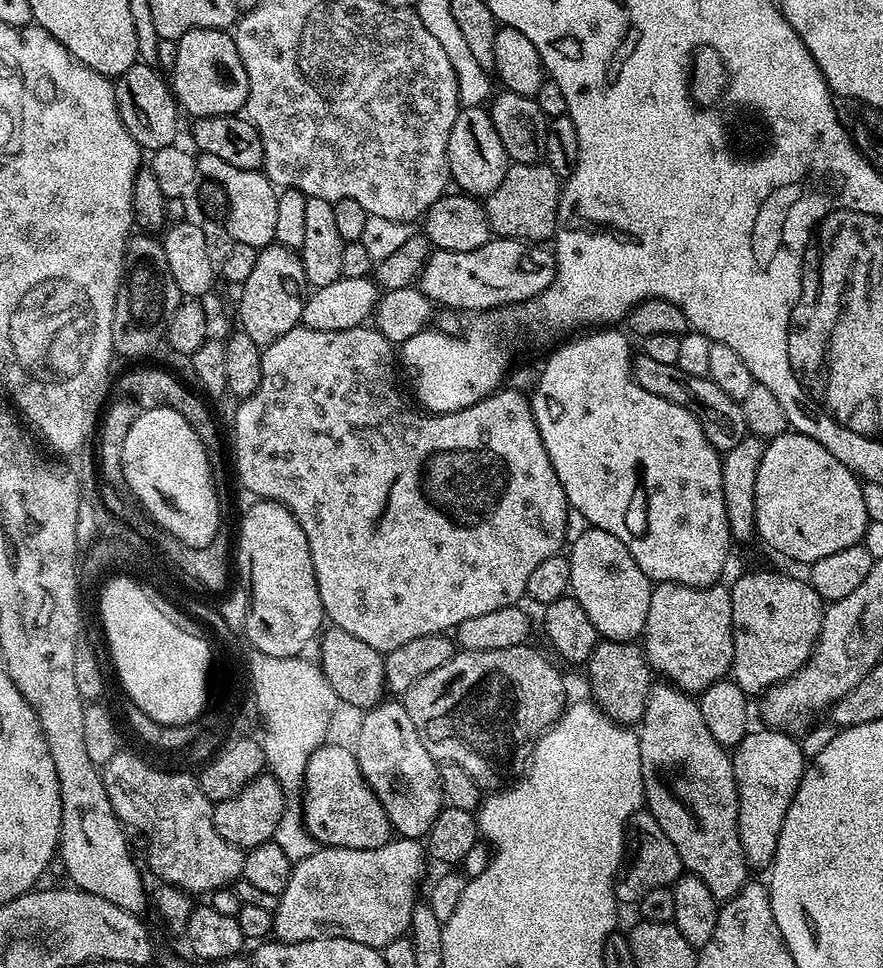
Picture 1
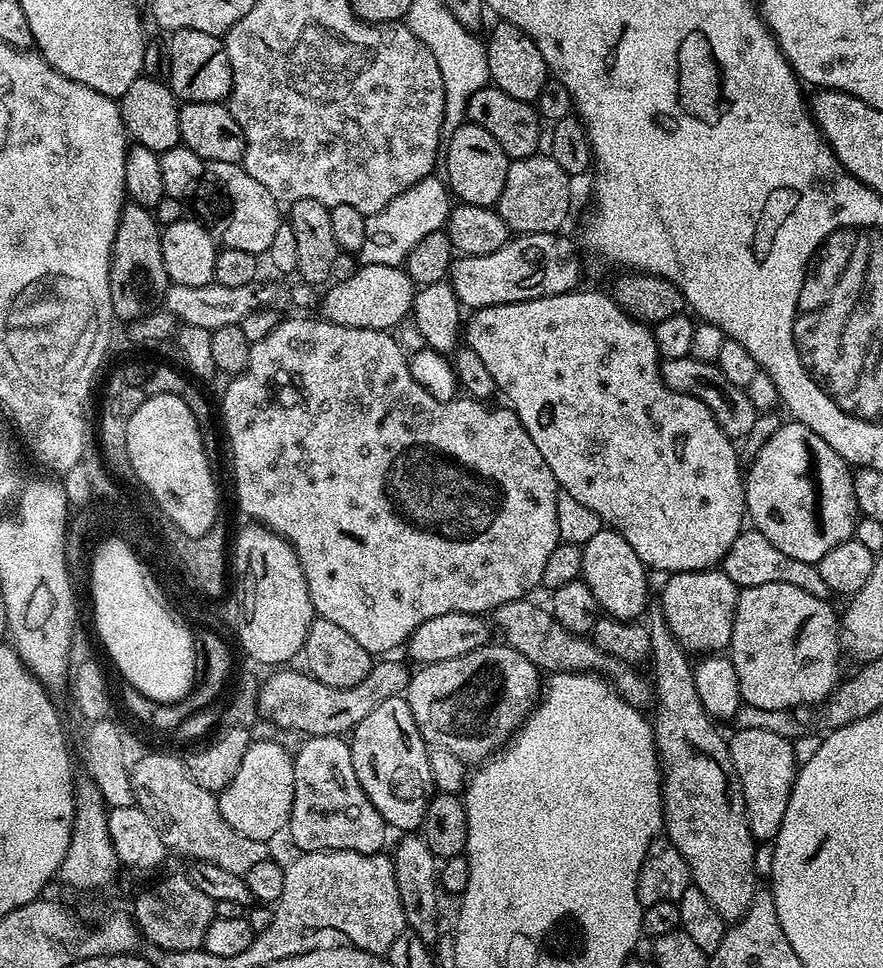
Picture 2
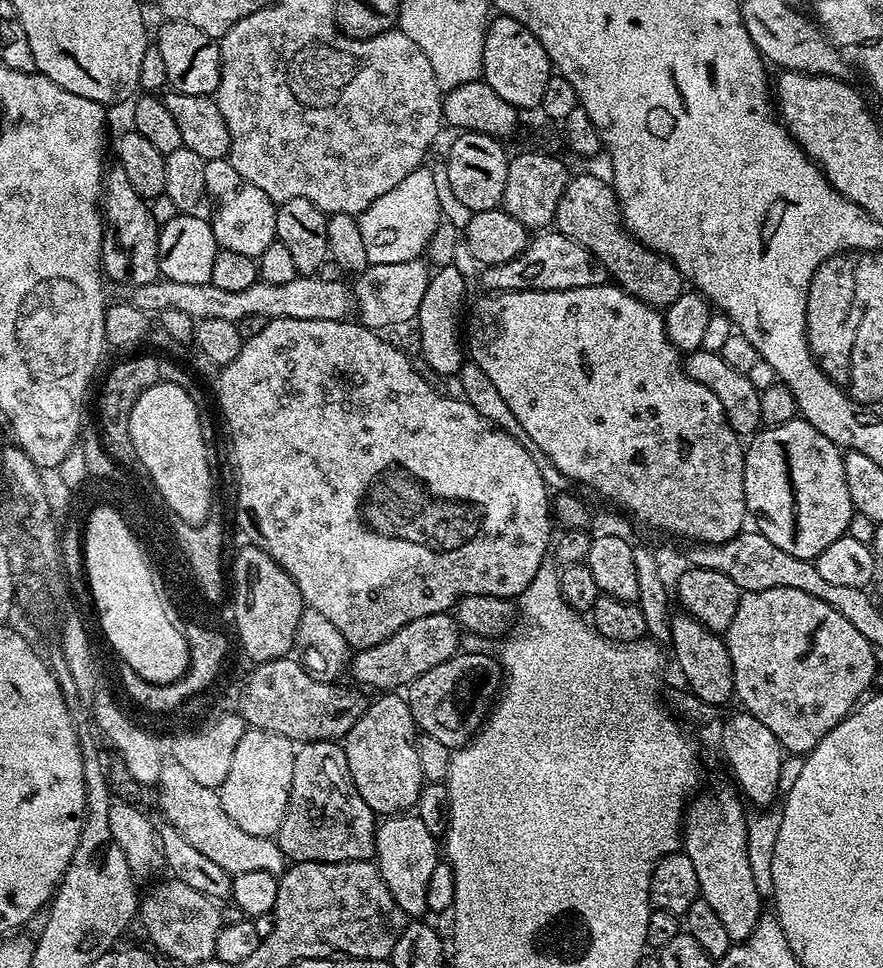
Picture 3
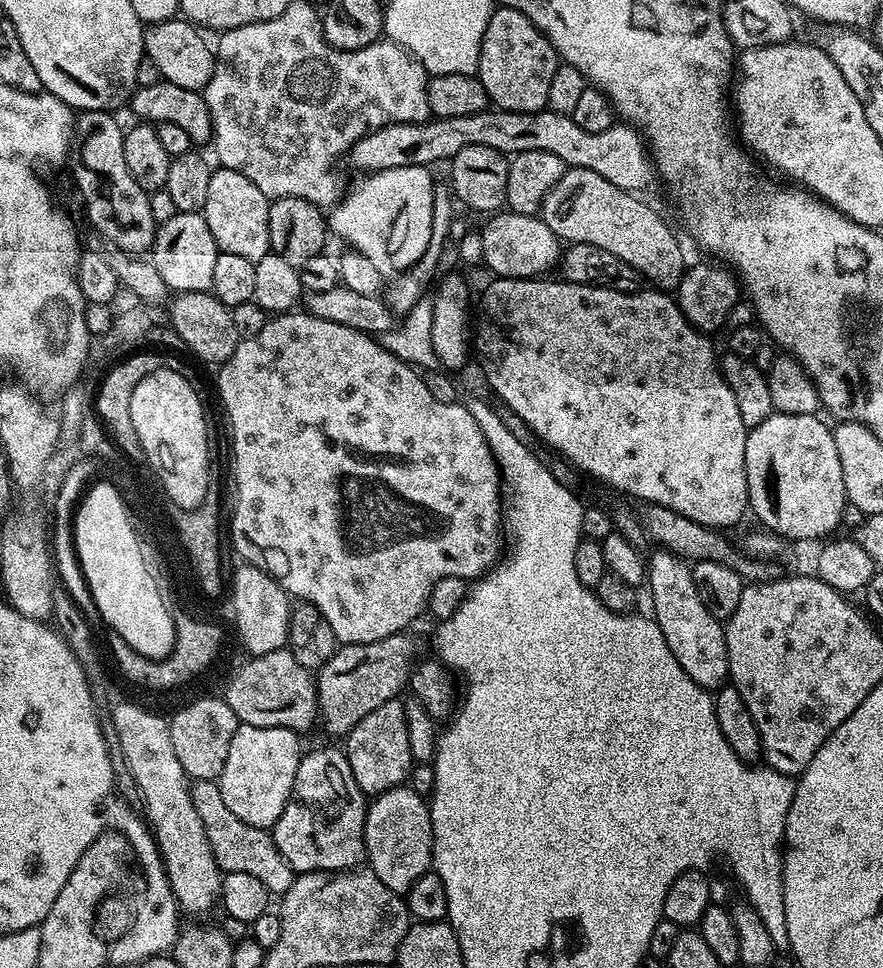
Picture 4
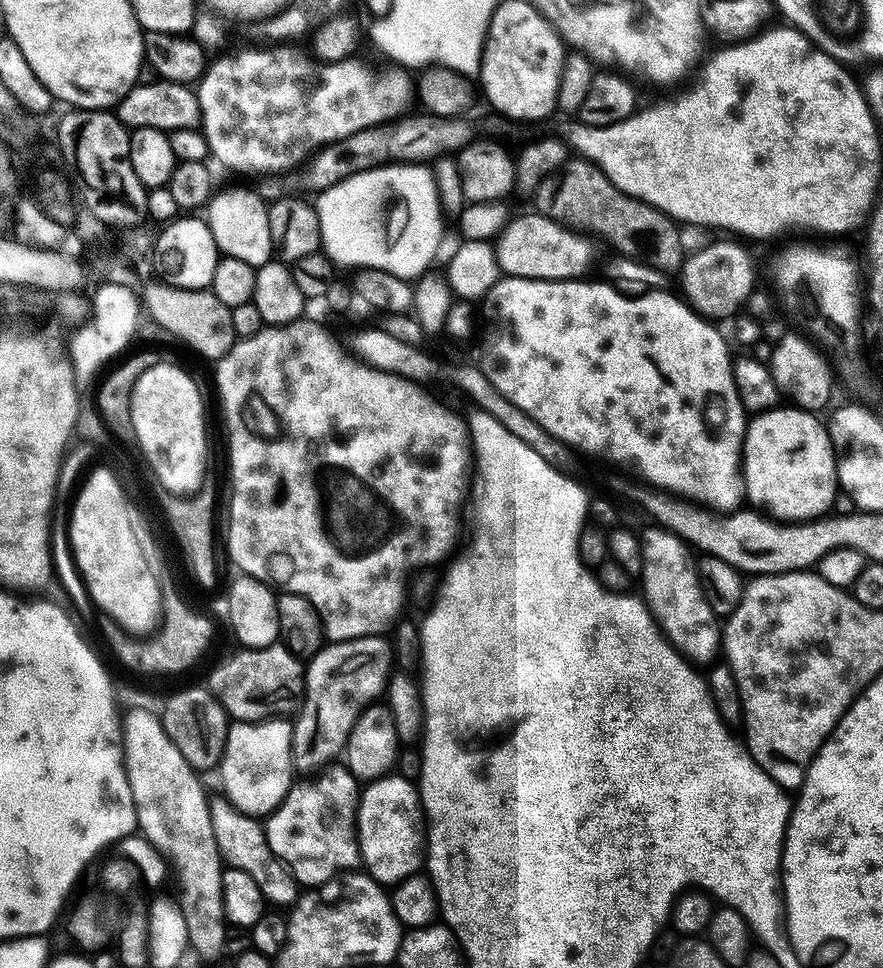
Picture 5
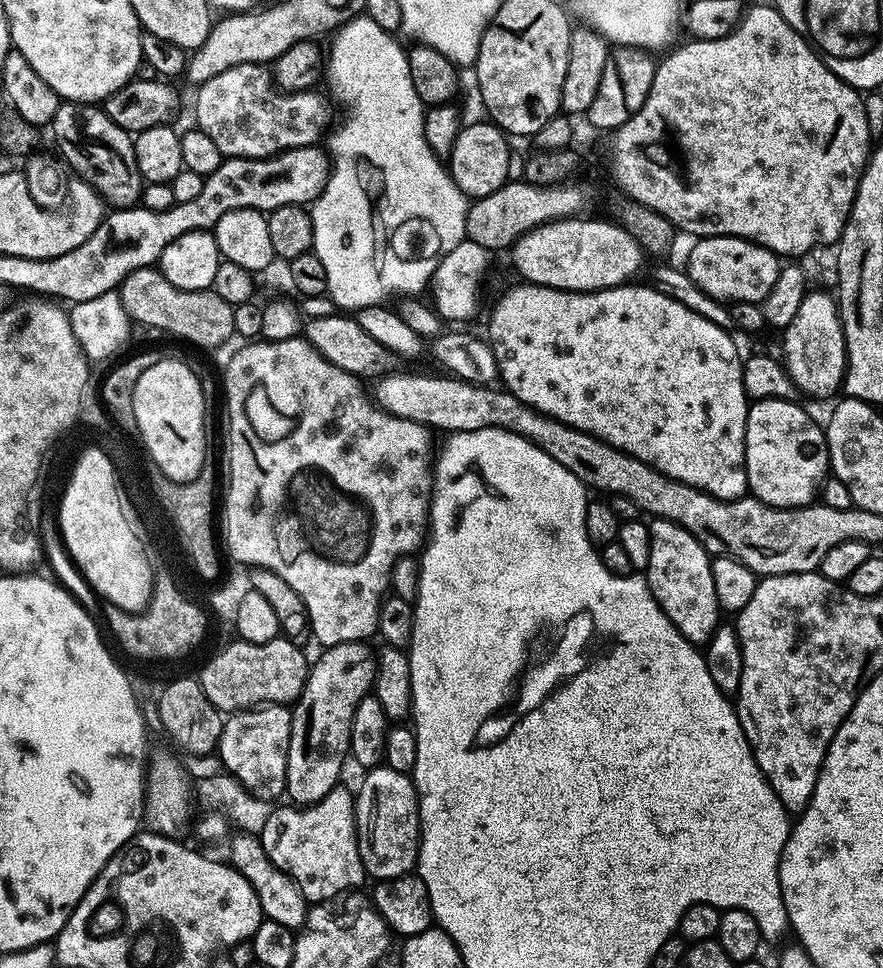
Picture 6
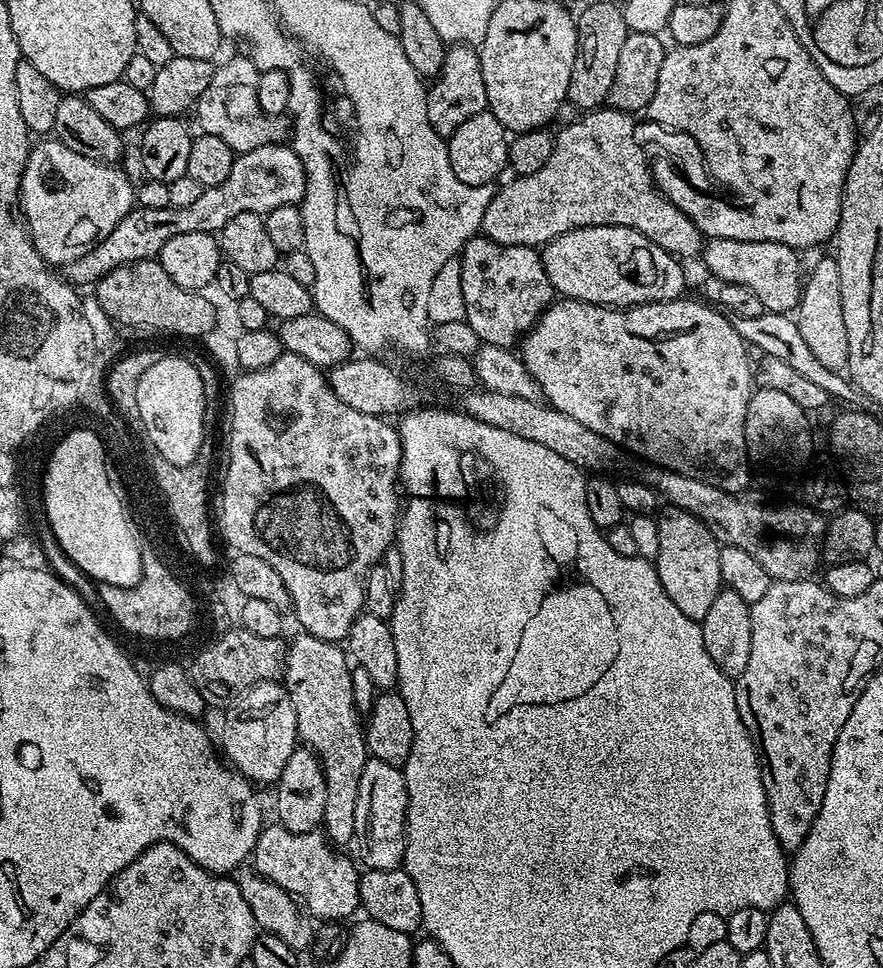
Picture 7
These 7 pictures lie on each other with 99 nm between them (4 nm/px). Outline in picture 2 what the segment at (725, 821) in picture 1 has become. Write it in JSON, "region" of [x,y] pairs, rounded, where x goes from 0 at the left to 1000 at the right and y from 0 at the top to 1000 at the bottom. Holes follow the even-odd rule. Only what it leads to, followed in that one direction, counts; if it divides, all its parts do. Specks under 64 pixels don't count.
{"region":[[[745,626],[733,629],[733,650],[738,664],[736,687],[743,697],[741,759],[745,785],[750,790],[750,817],[752,820],[752,860],[760,872],[777,886],[777,895],[784,904],[784,913],[800,924],[804,936],[822,952],[832,952],[841,946],[856,927],[856,876],[847,852],[843,821],[838,815],[838,803],[834,801],[824,778],[824,764],[815,761],[812,749],[802,735],[790,725],[790,713],[786,713],[785,683],[780,675],[770,668],[752,640],[752,631]]]}

